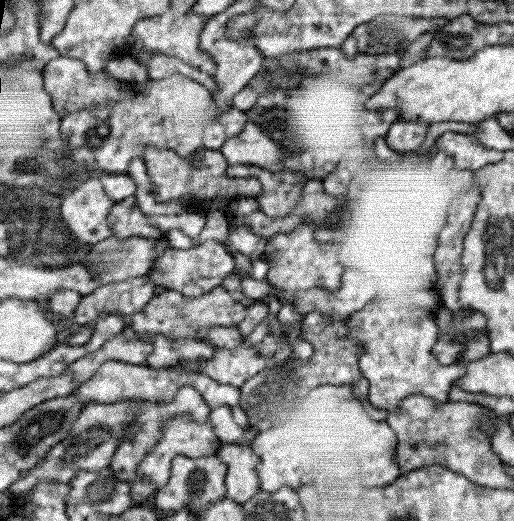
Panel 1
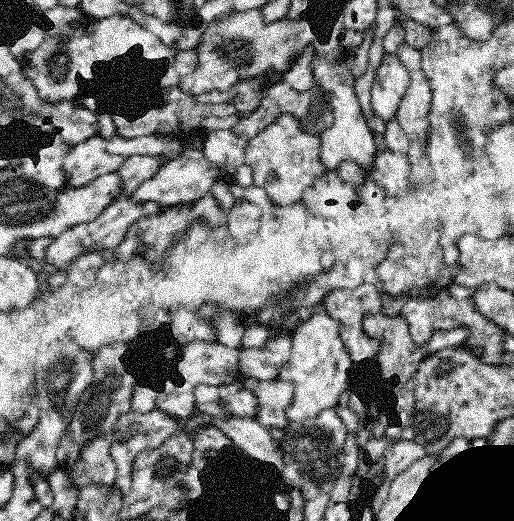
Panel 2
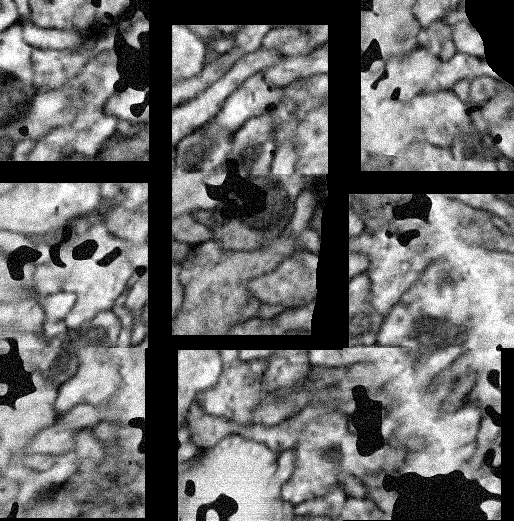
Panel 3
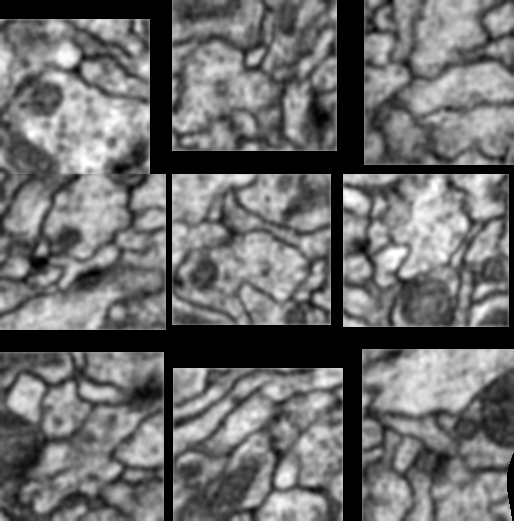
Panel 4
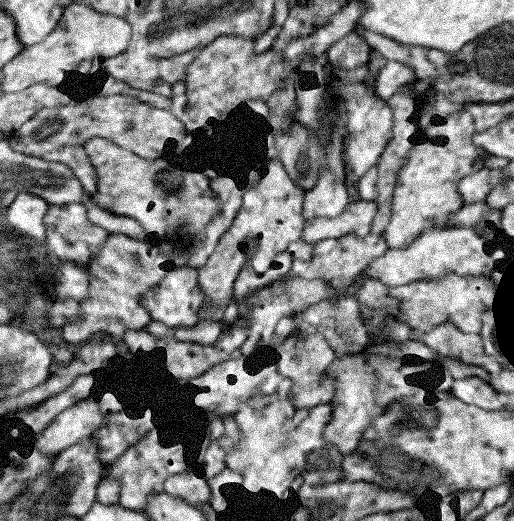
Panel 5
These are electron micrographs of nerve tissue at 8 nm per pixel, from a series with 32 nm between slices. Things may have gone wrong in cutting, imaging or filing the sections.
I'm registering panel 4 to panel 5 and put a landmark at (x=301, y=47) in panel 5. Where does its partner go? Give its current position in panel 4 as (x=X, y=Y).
(x=285, y=73)

